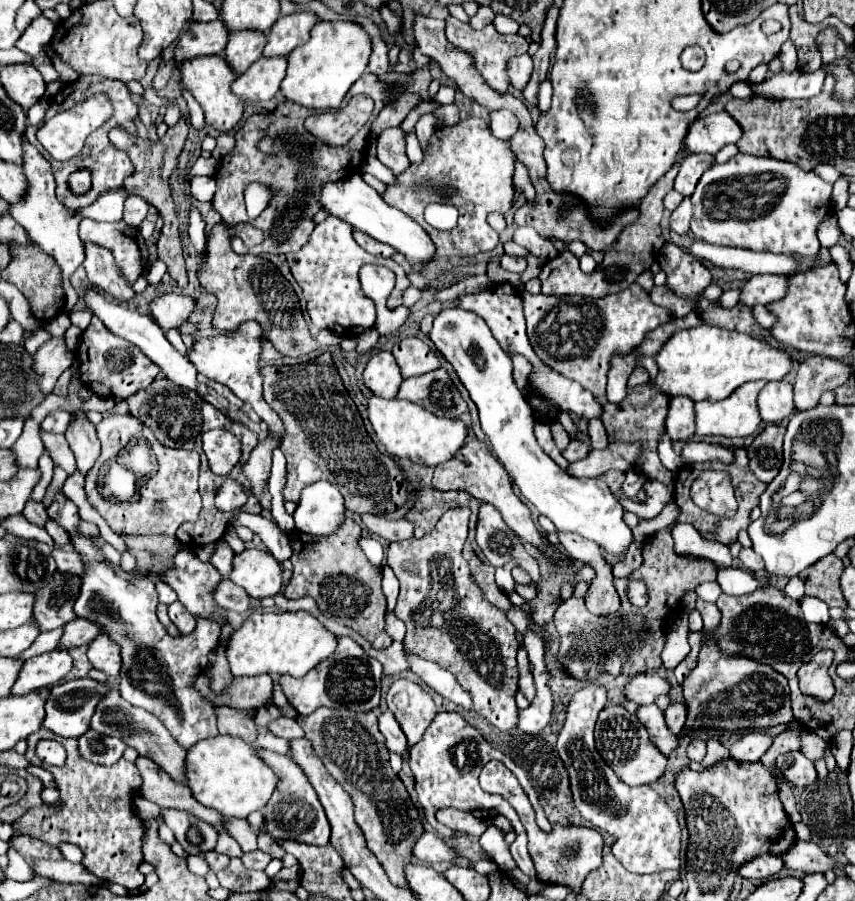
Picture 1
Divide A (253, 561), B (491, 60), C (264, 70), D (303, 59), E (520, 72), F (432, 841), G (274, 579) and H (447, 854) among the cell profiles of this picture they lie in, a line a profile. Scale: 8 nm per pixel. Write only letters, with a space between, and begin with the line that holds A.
A G
B
C
D
E
F H

